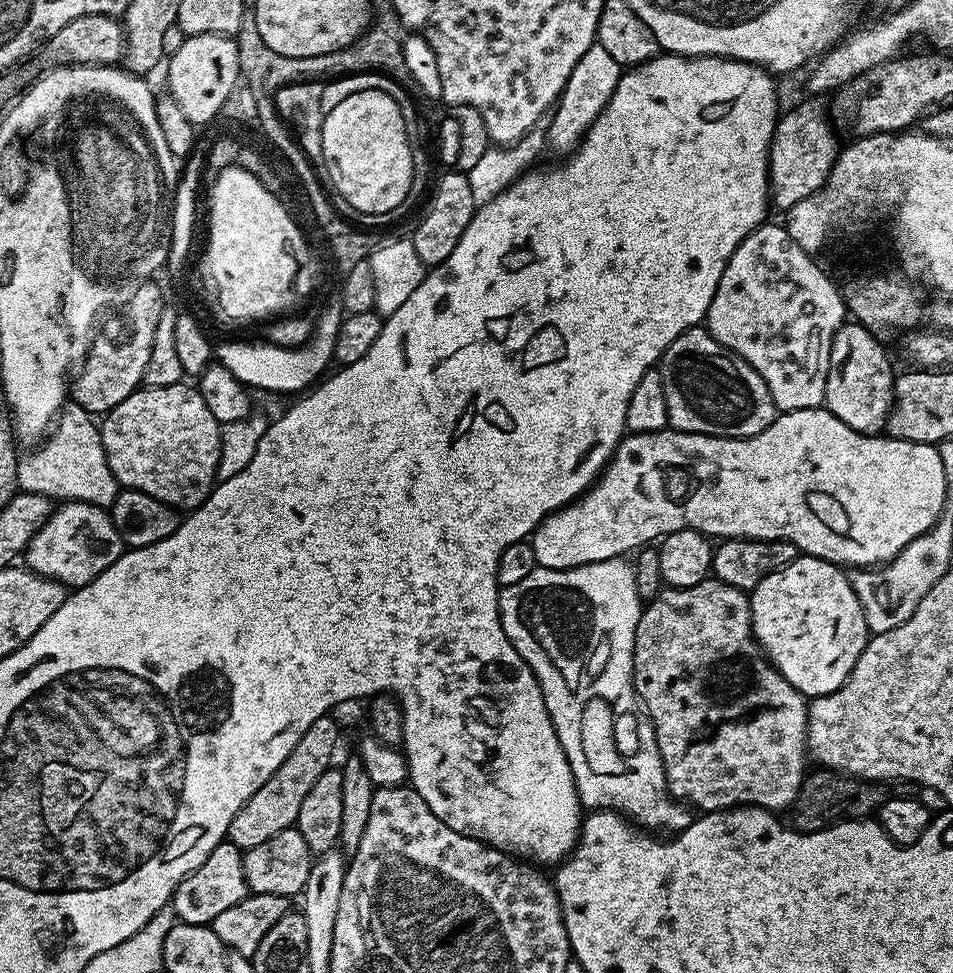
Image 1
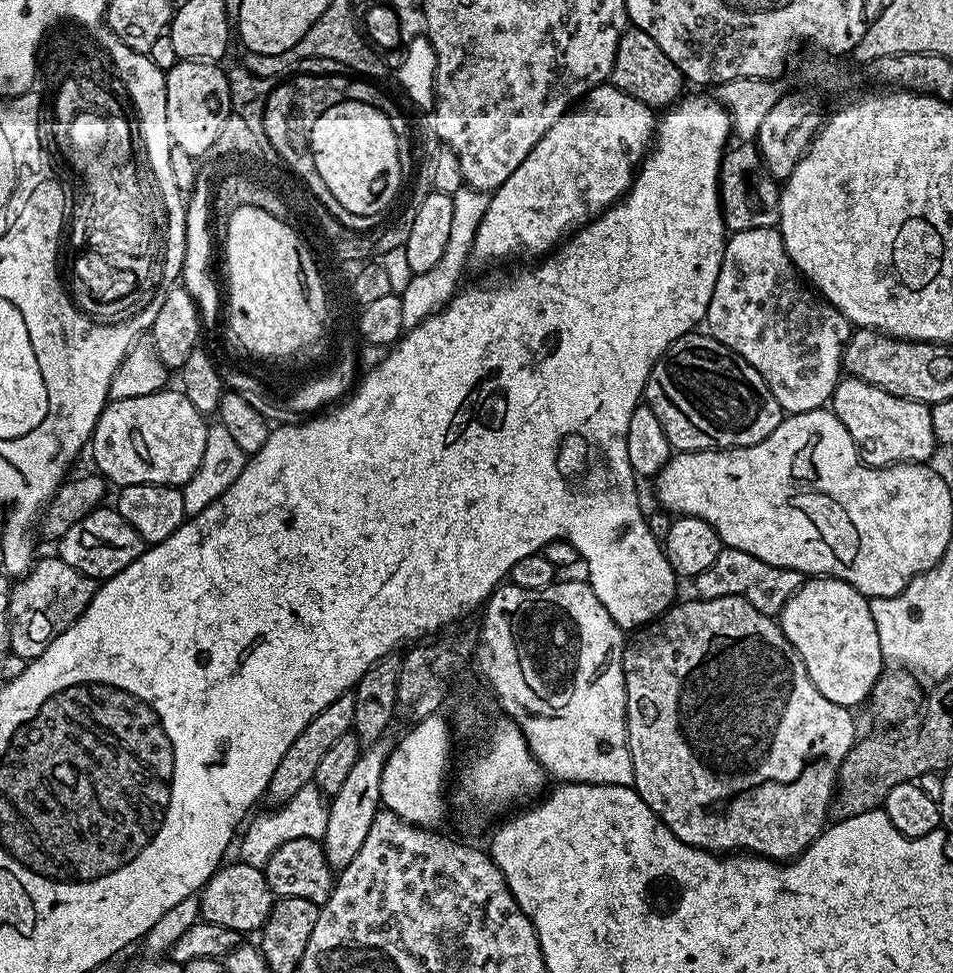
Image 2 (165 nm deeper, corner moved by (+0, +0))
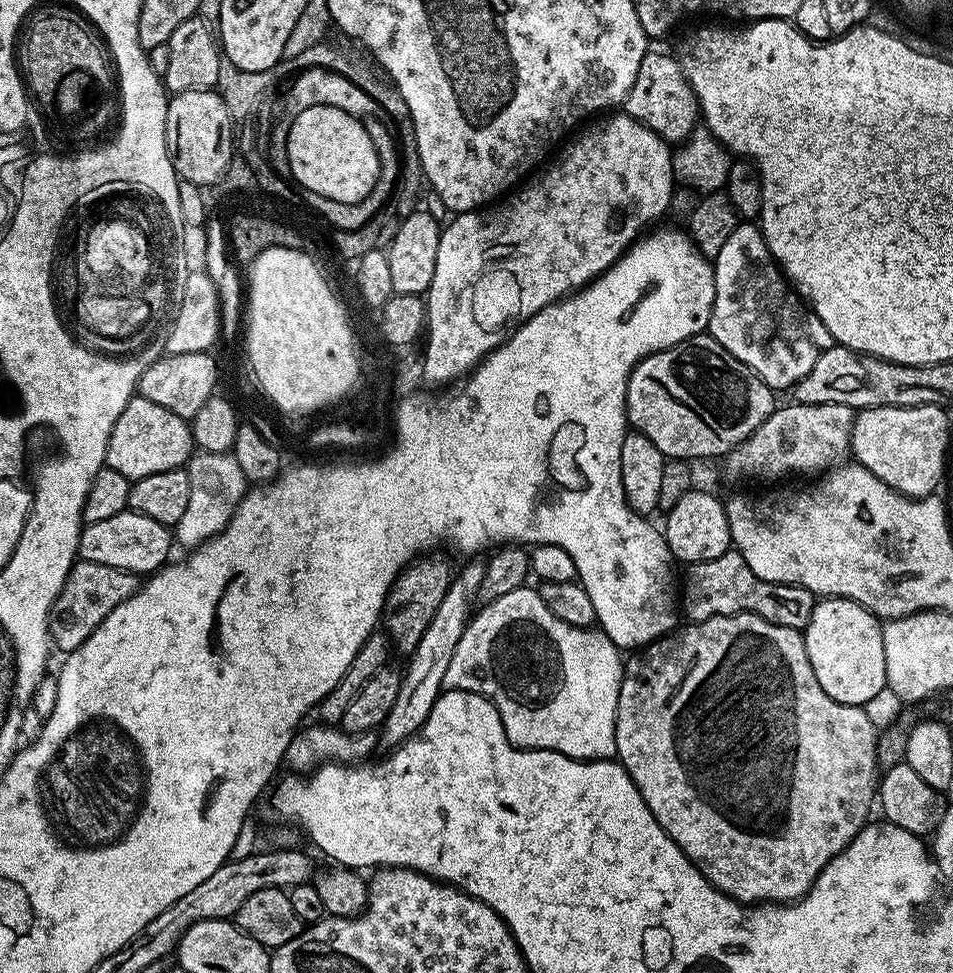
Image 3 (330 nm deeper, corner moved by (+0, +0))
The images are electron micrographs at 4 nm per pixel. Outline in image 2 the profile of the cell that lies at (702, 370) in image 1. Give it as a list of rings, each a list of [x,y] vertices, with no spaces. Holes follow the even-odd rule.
[[[700,330],[687,332],[665,350],[660,361],[652,368],[650,378],[644,387],[643,399],[650,406],[650,410],[654,410],[654,415],[658,418],[658,422],[662,422],[662,430],[666,430],[666,438],[676,452],[707,452],[710,448],[745,448],[746,446],[754,446],[758,442],[765,440],[780,425],[782,419],[782,409],[778,398],[774,398],[774,394],[770,394],[770,386],[766,386],[762,374],[758,374],[758,370],[754,370],[754,366],[750,366],[750,362],[746,362],[738,354],[734,354],[726,346],[722,346],[722,342],[718,342],[714,337]]]

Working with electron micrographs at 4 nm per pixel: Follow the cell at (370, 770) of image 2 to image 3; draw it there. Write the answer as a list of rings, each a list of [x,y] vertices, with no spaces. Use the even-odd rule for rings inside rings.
[[[468,564],[455,573],[452,585],[446,590],[446,598],[442,598],[442,606],[430,618],[430,626],[426,626],[426,634],[422,634],[422,642],[410,654],[412,660],[405,667],[400,680],[398,698],[394,698],[394,706],[382,727],[379,729],[379,743],[387,746],[399,746],[405,740],[412,739],[423,729],[426,718],[430,718],[430,710],[434,710],[434,702],[440,697],[444,688],[446,670],[450,667],[450,658],[454,658],[454,650],[458,650],[458,642],[462,638],[464,628],[473,615],[472,599],[477,599],[484,564]]]

